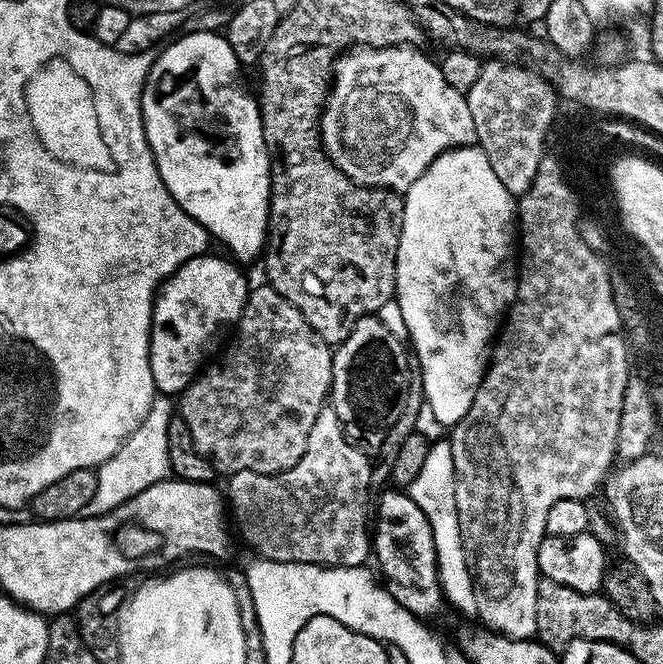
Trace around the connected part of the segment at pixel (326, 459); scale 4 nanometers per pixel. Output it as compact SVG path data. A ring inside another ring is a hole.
M326 406L318 414L314 426L310 430L310 438L306 442L306 454L290 470L285 472L275 472L274 474L258 474L250 470L235 472L227 477L228 492L226 488L226 504L230 509L231 519L234 521L234 528L240 531L240 536L256 551L257 557L265 560L277 560L278 562L298 562L299 564L321 564L323 568L359 568L365 563L364 560L370 556L370 500L368 504L368 494L370 494L369 484L371 482L371 470L373 461L369 453L357 448L354 444L349 444L344 438L344 427L338 422L338 414L331 406Z

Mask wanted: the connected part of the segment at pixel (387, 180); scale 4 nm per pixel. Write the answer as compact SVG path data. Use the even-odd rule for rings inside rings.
M357 46L345 51L334 65L330 76L332 89L318 123L318 140L323 155L333 166L362 188L386 188L403 194L442 153L476 144L474 118L470 118L467 95L454 90L454 86L442 78L439 63L423 56L420 50L416 46Z

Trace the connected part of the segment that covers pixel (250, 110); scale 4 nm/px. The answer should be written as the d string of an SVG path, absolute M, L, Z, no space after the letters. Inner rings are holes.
M219 31L180 34L159 49L142 94L146 138L166 190L170 190L178 206L198 221L213 241L221 240L237 261L252 260L255 256L257 259L263 253L272 193L270 158L262 134L262 109L257 97L240 85L240 71L240 59L230 50L227 35Z

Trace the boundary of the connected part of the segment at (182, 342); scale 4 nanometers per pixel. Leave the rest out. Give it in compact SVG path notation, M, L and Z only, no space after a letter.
M212 255L195 256L178 266L160 285L152 303L152 334L148 337L150 370L157 393L169 398L179 397L196 379L205 367L204 355L211 350L216 335L227 324L235 325L248 301L250 283L235 268L237 265L231 259Z

